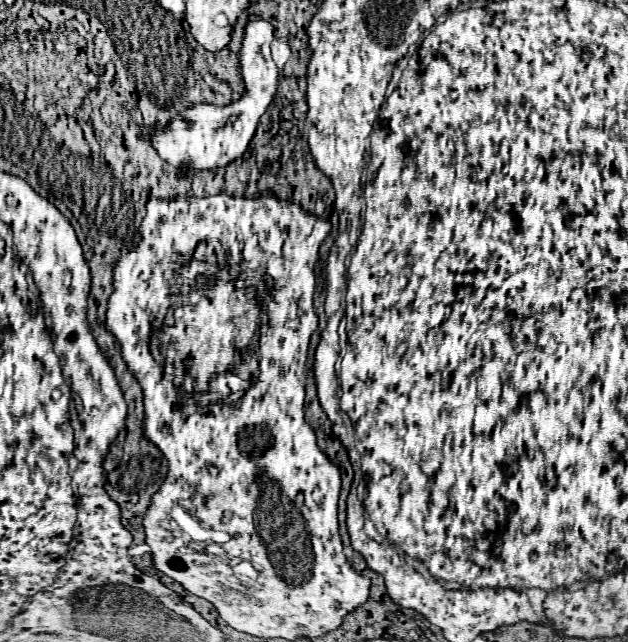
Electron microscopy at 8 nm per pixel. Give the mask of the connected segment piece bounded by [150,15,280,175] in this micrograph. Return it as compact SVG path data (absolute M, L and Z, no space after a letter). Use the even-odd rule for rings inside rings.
M258 15L248 19L240 47L240 73L246 87L244 95L226 107L192 105L190 109L184 109L180 117L172 121L164 133L158 135L150 131L150 141L164 161L182 167L188 171L188 175L192 175L202 169L224 167L230 161L238 159L248 149L258 119L264 115L264 111L274 99L274 87L270 83L278 83L278 75L280 75L270 53L272 39L274 39L274 27L270 21Z

